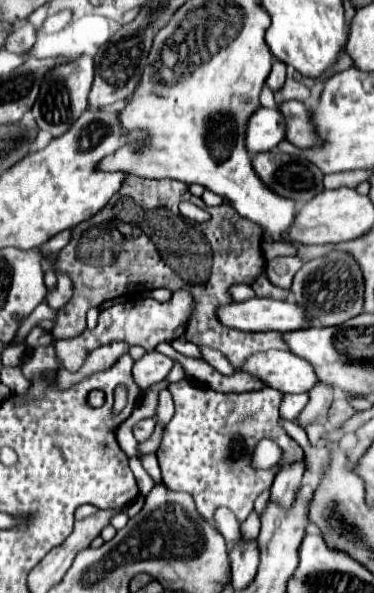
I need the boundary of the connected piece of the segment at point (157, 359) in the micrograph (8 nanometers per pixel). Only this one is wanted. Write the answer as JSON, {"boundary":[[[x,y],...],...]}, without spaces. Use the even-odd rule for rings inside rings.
{"boundary":[[[150,351],[134,363],[134,369],[132,369],[134,383],[140,389],[148,389],[150,385],[160,383],[170,373],[172,365],[174,365],[174,361],[170,357],[160,355],[158,351]]]}

